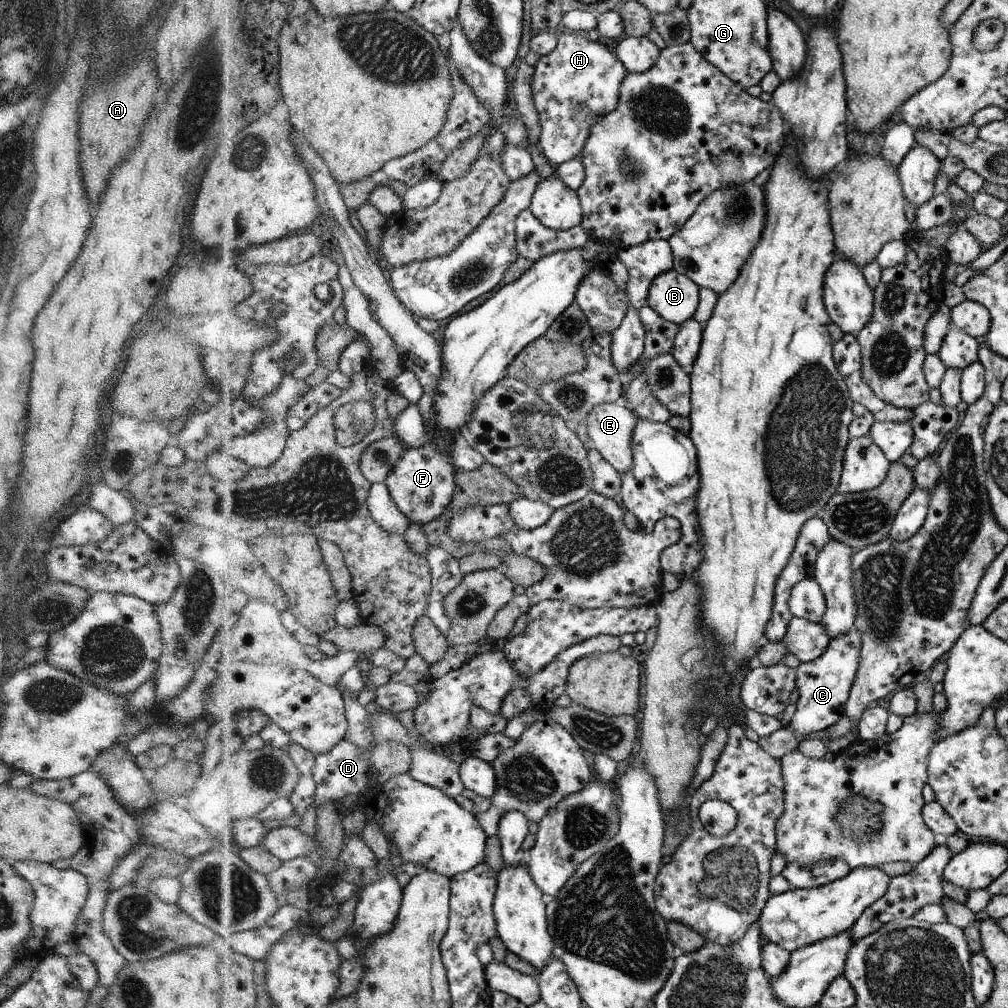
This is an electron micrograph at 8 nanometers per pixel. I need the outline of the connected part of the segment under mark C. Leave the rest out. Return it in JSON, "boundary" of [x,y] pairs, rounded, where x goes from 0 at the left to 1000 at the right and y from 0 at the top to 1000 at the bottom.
{"boundary":[[[848,620],[842,628],[823,634],[821,643],[813,653],[792,660],[789,682],[792,683],[793,693],[781,720],[790,732],[821,723],[838,710],[842,688],[853,663],[855,636],[855,627]]]}

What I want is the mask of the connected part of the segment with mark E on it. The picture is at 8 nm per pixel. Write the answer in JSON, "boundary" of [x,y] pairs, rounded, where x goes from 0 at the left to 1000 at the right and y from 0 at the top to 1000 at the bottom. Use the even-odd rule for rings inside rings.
{"boundary":[[[616,394],[612,398],[593,402],[580,419],[585,438],[599,456],[602,456],[614,470],[621,470],[628,464],[628,431],[632,425],[632,412],[619,402]]]}

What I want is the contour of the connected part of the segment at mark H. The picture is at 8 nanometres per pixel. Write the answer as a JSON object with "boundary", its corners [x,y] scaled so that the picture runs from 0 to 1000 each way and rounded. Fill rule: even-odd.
{"boundary":[[[556,30],[554,44],[550,52],[537,56],[530,65],[527,81],[528,99],[534,111],[536,135],[534,147],[548,163],[560,163],[576,153],[587,128],[601,112],[612,107],[616,95],[616,85],[619,83],[623,70],[613,56],[609,56],[599,44],[587,42],[581,36],[571,36],[571,33]]]}

